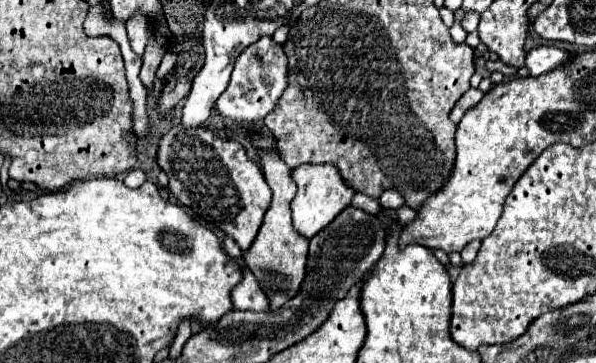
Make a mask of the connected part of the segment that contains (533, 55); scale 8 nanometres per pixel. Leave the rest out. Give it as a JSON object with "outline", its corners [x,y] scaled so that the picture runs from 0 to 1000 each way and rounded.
{"outline":[[[909,124],[909,129],[886,140],[883,185],[889,190],[893,212],[903,212],[903,207],[913,207],[919,196],[930,196],[933,185],[950,179],[956,163],[960,163],[960,146],[943,140],[930,124]]]}

